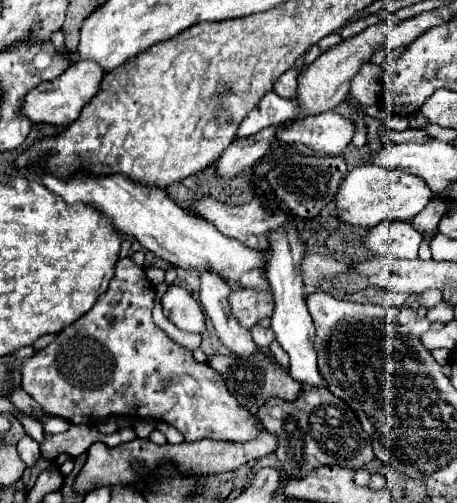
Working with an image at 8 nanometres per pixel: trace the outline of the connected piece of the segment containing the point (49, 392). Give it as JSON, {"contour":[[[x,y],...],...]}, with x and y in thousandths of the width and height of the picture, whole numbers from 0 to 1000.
{"contour":[[[282,511],[260,515],[252,527],[252,547],[212,602],[182,630],[133,658],[107,690],[81,698],[46,726],[50,773],[90,805],[103,825],[138,829],[155,845],[212,845],[217,833],[230,829],[300,825],[379,845],[405,865],[405,877],[470,873],[536,881],[562,869],[571,849],[558,825],[545,821],[510,789],[510,781],[501,781],[492,757],[484,757],[484,746],[453,722],[431,722],[409,690],[383,682],[352,650],[335,642],[335,598],[339,571],[322,555],[317,539]]]}

